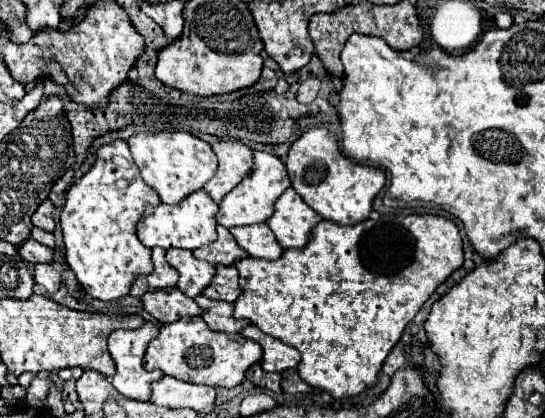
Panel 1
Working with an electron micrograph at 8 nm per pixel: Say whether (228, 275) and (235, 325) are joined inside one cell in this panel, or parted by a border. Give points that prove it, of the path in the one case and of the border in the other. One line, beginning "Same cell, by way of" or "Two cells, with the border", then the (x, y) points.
Two cells, with the border (203, 294), (205, 297), (208, 297), (209, 299), (226, 301), (234, 304)

